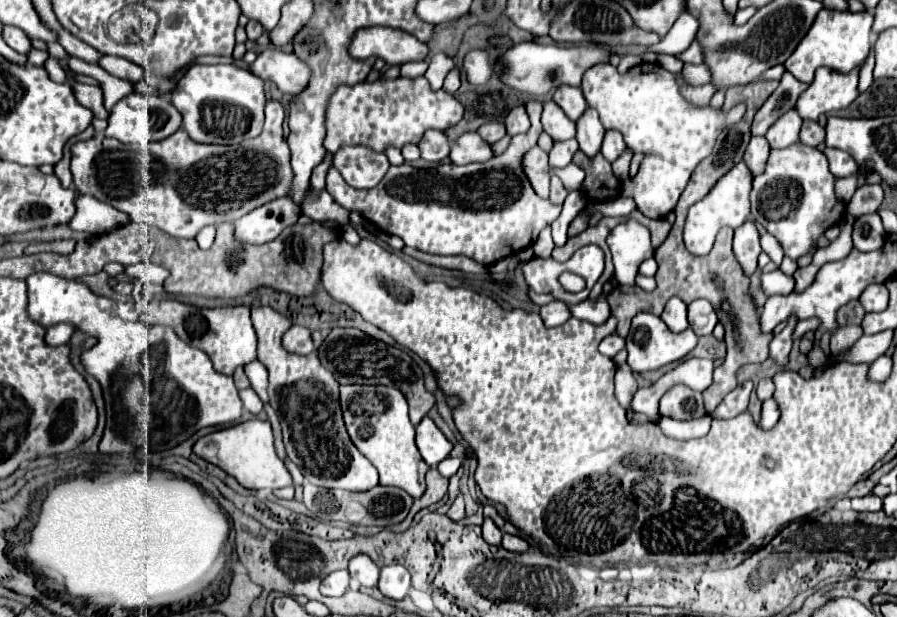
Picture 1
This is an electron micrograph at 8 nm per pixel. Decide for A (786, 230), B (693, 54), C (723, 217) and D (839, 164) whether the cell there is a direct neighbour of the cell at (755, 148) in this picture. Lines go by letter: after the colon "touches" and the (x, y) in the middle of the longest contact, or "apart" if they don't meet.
A: touches (765, 166)
B: apart
C: touches (748, 168)
D: apart

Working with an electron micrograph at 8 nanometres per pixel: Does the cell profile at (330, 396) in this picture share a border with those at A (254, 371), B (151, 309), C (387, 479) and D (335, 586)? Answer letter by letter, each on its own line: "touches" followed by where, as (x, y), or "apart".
A: touches (268, 378)
B: touches (255, 332)
C: touches (351, 438)
D: apart

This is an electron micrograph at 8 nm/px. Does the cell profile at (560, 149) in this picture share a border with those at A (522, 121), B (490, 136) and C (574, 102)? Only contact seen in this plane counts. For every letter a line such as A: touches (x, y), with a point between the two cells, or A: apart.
A: apart
B: apart
C: apart

